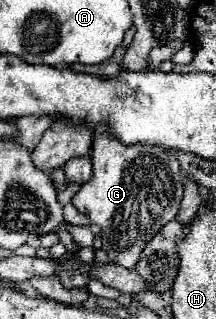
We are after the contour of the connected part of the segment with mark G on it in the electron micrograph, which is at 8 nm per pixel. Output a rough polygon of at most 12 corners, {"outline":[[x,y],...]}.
{"outline":[[94,132],[92,180],[72,204],[134,270],[178,214],[170,150]]}

